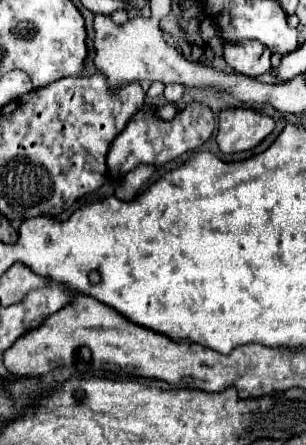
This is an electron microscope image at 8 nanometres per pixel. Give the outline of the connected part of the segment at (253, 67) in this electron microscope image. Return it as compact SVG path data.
M256 40L224 44L224 60L230 64L230 68L234 72L246 74L250 78L258 78L272 70L270 56L272 56L272 52Z

